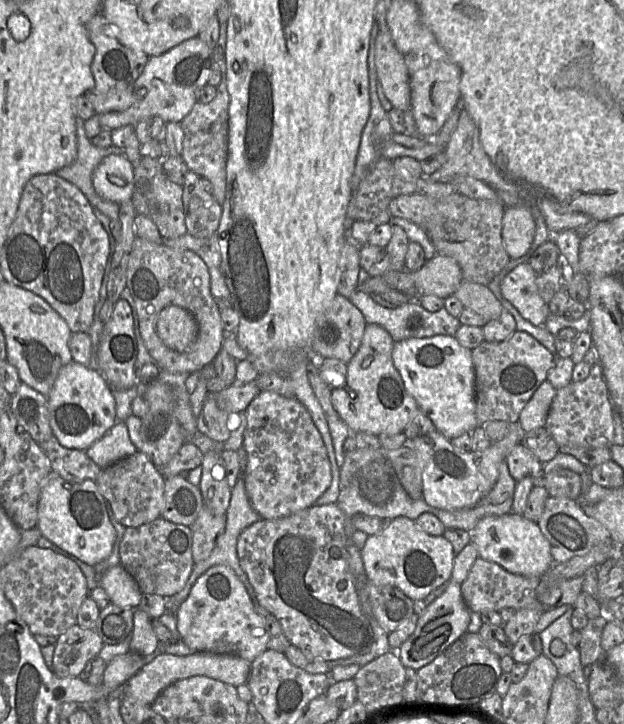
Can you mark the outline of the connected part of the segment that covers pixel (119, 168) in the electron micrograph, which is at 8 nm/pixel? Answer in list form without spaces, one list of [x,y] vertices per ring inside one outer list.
[[[124,155],[105,156],[94,169],[92,183],[96,193],[105,200],[121,204],[132,200],[133,166]]]

